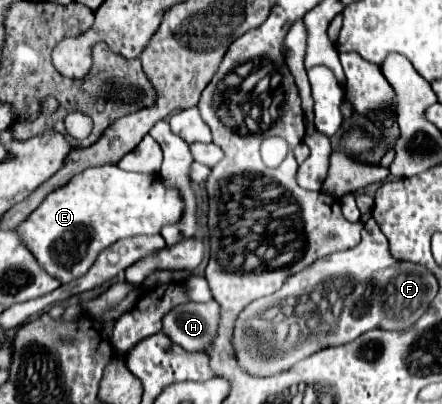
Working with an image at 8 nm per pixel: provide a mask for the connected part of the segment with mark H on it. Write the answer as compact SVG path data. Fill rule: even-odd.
M216 300L198 304L188 302L186 306L174 308L166 314L164 334L188 352L206 352L218 334L220 304Z

